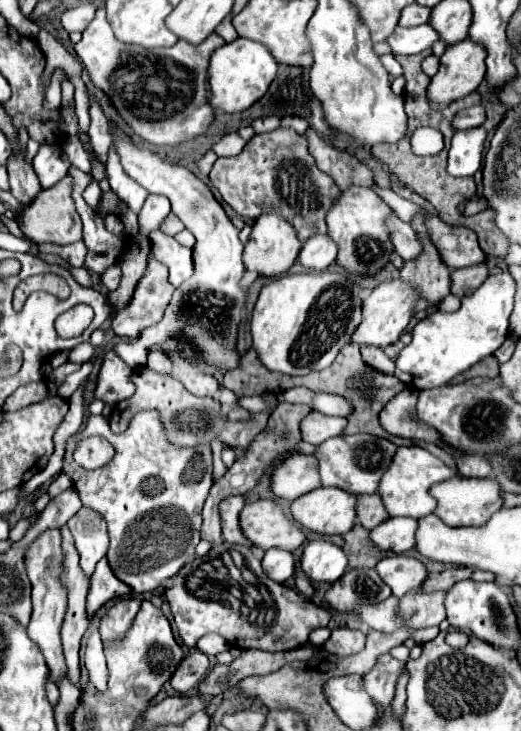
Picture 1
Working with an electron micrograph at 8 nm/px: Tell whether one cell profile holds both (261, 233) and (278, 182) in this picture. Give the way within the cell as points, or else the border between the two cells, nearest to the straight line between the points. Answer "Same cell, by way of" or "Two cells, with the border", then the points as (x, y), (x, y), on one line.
Two cells, with the border (252, 222), (256, 221), (264, 212), (269, 212), (270, 210), (278, 211), (294, 226), (295, 231), (298, 233), (298, 238), (303, 243)

